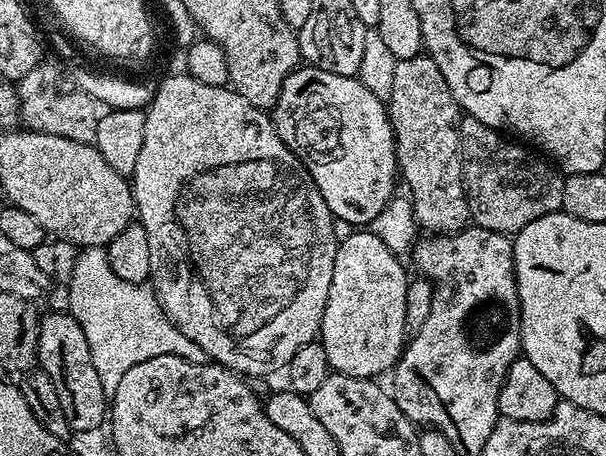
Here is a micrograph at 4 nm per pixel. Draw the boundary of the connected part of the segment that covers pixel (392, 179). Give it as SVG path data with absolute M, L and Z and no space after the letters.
M298 67L283 83L279 99L271 110L271 120L279 139L307 167L319 195L327 203L334 218L345 219L355 227L372 226L374 219L395 196L393 184L398 184L397 143L387 105L376 97L357 77L335 75L331 71Z

